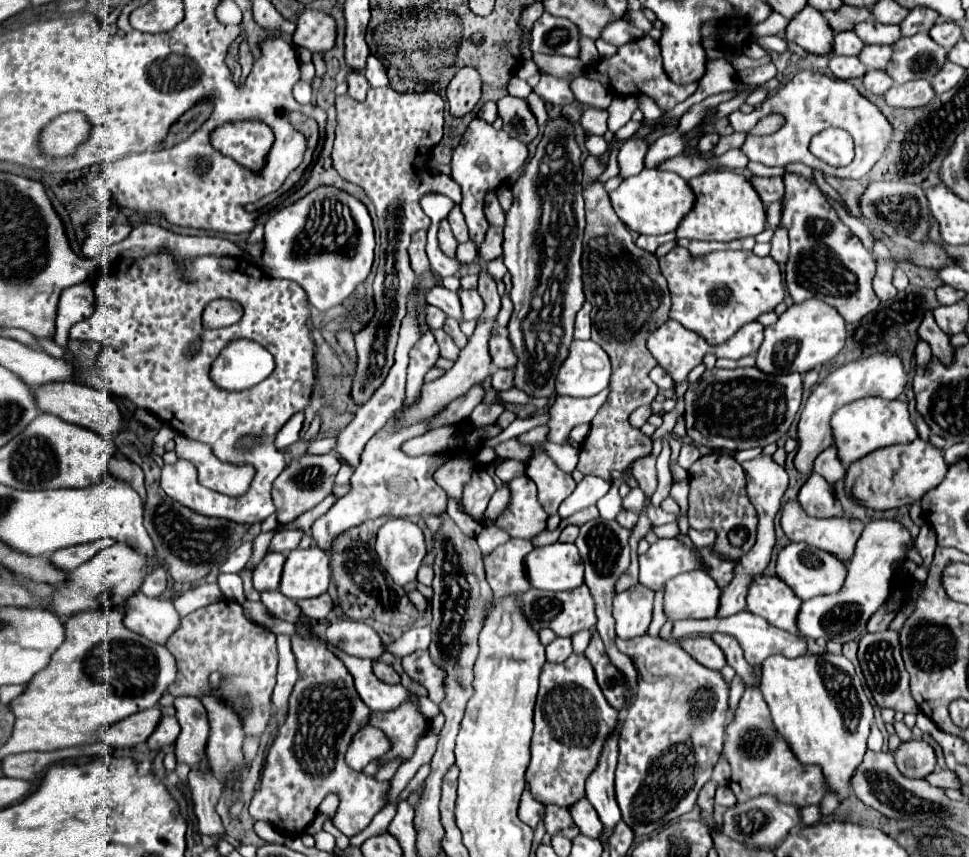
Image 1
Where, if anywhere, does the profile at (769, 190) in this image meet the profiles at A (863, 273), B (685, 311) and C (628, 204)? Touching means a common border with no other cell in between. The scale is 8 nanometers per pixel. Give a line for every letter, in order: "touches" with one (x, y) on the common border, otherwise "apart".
A: touches (783, 188)
B: apart
C: apart

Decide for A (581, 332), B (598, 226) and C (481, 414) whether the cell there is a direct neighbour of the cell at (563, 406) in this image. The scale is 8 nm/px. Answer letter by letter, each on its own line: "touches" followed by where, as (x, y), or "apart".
A: apart
B: touches (600, 406)
C: apart

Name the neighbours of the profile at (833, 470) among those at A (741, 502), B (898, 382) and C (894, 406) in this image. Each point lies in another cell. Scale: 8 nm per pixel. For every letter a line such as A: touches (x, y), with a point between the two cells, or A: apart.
A: apart
B: touches (818, 454)
C: touches (839, 455)

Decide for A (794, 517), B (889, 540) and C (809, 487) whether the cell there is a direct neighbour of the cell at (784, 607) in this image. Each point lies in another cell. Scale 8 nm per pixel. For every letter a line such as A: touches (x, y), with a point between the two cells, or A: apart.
A: apart
B: touches (797, 625)
C: apart

